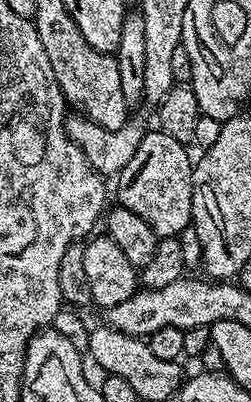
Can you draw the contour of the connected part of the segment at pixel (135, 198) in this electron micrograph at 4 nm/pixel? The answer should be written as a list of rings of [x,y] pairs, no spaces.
[[[162,131],[145,132],[144,137],[138,143],[138,151],[134,151],[134,159],[126,163],[126,167],[118,175],[120,181],[114,189],[114,197],[117,197],[119,208],[134,211],[141,219],[146,219],[150,227],[156,232],[157,237],[178,237],[183,229],[189,228],[192,223],[192,170],[193,158],[188,158],[185,142],[174,139]]]

